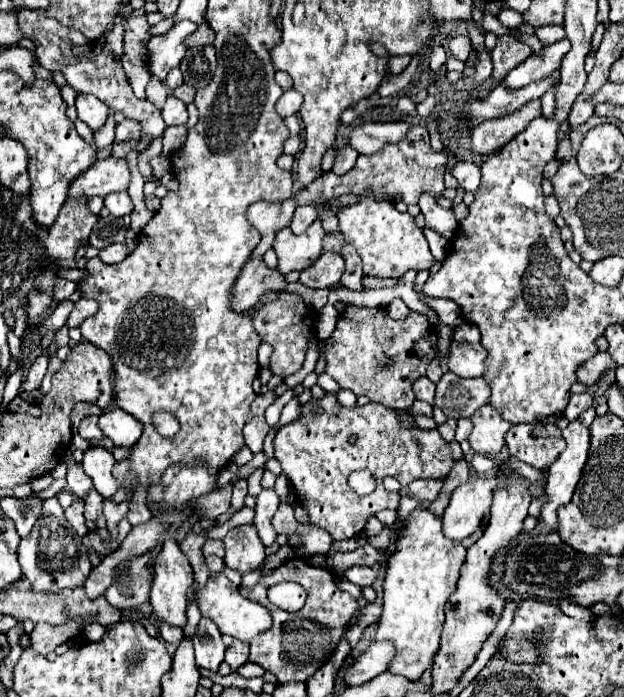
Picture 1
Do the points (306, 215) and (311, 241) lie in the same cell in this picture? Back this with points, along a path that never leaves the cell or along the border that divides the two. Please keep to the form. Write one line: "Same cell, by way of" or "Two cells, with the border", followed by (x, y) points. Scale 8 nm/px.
Two cells, with the border (289, 227), (295, 234), (301, 235), (306, 232), (306, 229), (316, 219), (319, 219)

